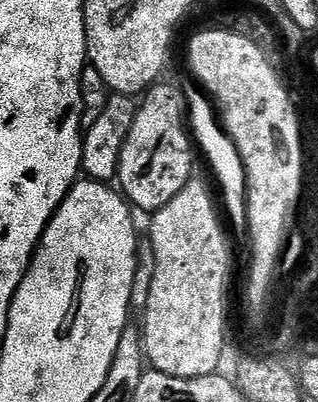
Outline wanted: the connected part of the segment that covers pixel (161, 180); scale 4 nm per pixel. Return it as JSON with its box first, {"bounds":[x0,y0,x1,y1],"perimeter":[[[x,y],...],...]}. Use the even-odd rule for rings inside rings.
{"bounds":[119,83,194,215],"perimeter":[[[157,83],[143,94],[144,102],[139,102],[120,156],[119,188],[137,210],[145,209],[148,215],[155,215],[159,209],[166,207],[166,203],[177,197],[194,177],[194,141],[186,124],[186,109],[183,104],[180,106],[175,87],[164,84]]]}

